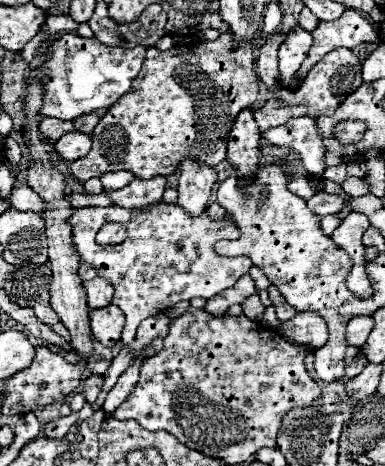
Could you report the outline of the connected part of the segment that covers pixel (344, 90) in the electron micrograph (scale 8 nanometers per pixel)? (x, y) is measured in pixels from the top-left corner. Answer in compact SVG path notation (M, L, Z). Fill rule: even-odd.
M348 48L332 50L328 56L324 56L324 60L320 60L308 72L308 76L302 80L302 84L296 90L285 87L280 88L278 92L269 90L271 98L268 102L260 108L252 108L252 114L254 114L258 128L266 130L266 128L277 127L294 116L310 116L310 118L332 116L336 112L336 108L344 102L344 96L348 96L350 92L360 88L360 84L362 84L360 66L362 64L352 50L348 50ZM272 102L274 102L274 106L272 106ZM272 112L274 112L274 120L272 120Z

